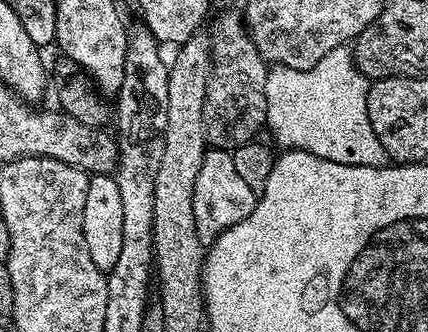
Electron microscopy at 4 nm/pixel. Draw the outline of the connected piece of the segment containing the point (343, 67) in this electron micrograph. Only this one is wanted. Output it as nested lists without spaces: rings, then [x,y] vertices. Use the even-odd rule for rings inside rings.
[[[350,47],[334,48],[307,70],[272,67],[267,73],[265,98],[267,99],[267,123],[275,135],[274,143],[287,150],[308,152],[329,162],[341,162],[349,166],[373,166],[386,168],[387,151],[373,134],[367,109],[369,81],[355,64]]]

